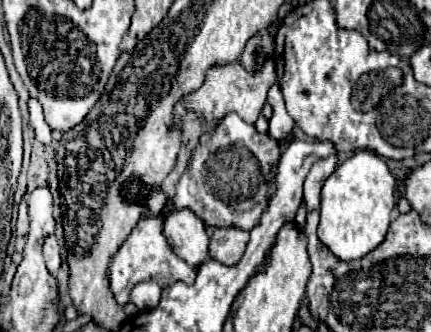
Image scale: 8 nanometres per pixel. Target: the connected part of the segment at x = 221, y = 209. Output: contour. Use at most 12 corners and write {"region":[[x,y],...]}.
{"region":[[238,114],[202,134],[174,206],[258,224],[282,148]]}

